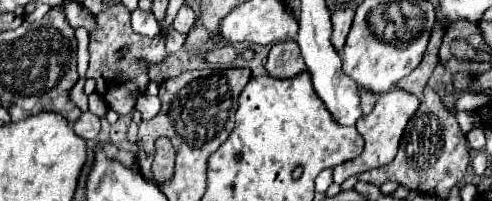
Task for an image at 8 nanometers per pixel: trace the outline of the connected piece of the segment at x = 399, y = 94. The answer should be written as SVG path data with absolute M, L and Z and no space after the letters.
M395 88L389 94L383 94L377 100L373 112L367 114L367 116L361 116L357 120L357 130L359 130L359 134L365 140L363 152L357 158L353 158L351 162L345 162L345 164L335 166L333 168L333 182L335 184L341 184L345 178L349 178L353 174L361 174L365 170L373 170L373 168L379 168L379 166L389 164L395 158L395 154L397 154L397 148L399 148L399 140L403 136L403 130L405 130L409 118L417 112L419 104L421 104L421 100L415 94L407 92L407 90Z

